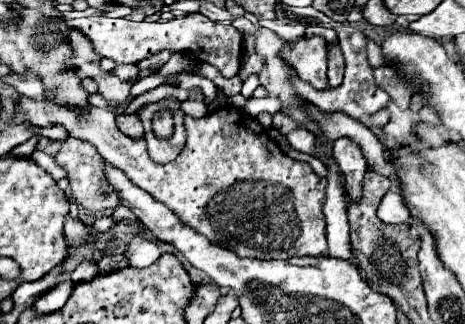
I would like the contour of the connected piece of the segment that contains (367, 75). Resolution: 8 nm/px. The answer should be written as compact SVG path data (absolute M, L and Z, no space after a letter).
M340 24L336 28L336 34L338 34L338 44L346 56L346 74L344 74L344 82L340 88L328 88L328 90L314 90L312 86L308 86L308 82L302 82L298 76L292 78L296 90L308 98L308 102L312 102L320 112L324 114L330 114L330 112L338 112L342 110L344 114L352 116L352 118L360 118L362 114L376 114L378 110L386 108L390 96L380 90L374 82L374 76L372 76L372 66L368 64L368 54L366 54L366 36L362 34L362 30L358 30L356 26L352 24Z

